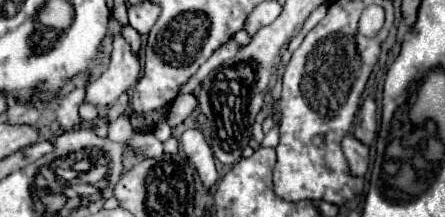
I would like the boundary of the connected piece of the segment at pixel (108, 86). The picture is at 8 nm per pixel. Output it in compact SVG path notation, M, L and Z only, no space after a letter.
M117 20L109 21L108 30L114 39L112 61L110 61L110 67L94 83L88 85L84 103L90 103L94 107L108 107L132 85L136 85L140 75L140 63L138 63L138 57L130 51L128 43L124 41L122 29Z

